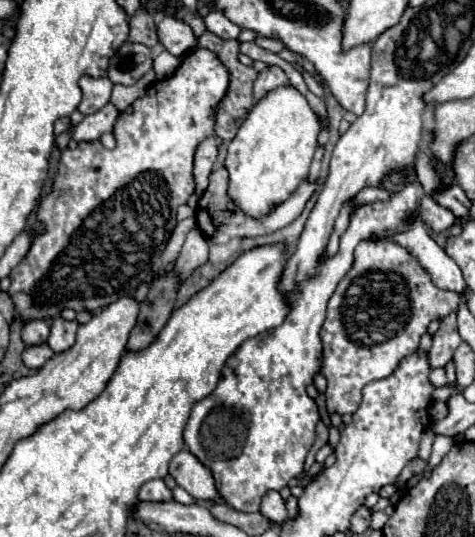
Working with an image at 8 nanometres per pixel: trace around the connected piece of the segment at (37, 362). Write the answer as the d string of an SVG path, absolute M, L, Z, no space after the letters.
M38 343L38 345L30 345L24 349L22 361L30 369L40 369L52 355L54 355L54 351L50 351L50 347L46 343Z

